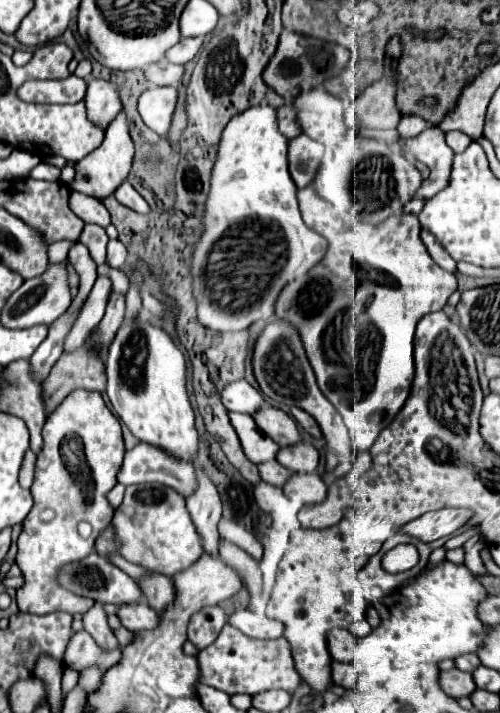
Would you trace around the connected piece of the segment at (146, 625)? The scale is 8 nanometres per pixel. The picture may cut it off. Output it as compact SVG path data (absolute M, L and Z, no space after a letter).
M146 602L144 604L132 604L124 606L118 610L118 618L122 620L124 628L132 632L142 632L142 630L154 630L160 624L160 614L154 612Z

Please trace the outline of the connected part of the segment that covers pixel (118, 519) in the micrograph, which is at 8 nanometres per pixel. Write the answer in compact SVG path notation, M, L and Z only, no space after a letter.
M164 484L128 486L124 494L124 510L120 506L112 520L120 532L120 540L124 540L120 554L128 562L144 566L150 572L174 576L190 568L204 554L202 538L186 510L184 496Z

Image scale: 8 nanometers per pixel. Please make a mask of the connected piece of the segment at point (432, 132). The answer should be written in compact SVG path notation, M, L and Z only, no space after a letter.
M438 126L420 132L412 140L402 140L402 150L406 158L420 160L430 168L430 176L428 180L424 180L416 196L428 200L436 196L440 190L444 190L444 186L448 186L454 150L446 144L444 132Z

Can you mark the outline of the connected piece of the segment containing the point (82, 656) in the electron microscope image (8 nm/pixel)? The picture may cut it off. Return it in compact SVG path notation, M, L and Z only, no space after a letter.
M76 632L76 636L70 640L64 660L68 668L74 668L78 672L90 666L108 670L122 660L122 648L118 646L114 650L104 650L96 644L96 640L88 632Z

